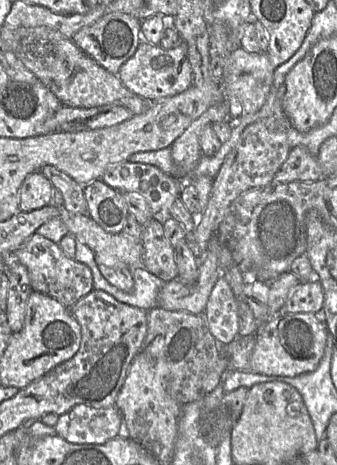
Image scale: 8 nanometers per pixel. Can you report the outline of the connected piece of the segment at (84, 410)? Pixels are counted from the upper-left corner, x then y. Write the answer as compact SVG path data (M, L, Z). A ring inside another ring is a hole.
M76 405L58 418L57 435L73 444L104 444L117 437L121 413L115 407Z

